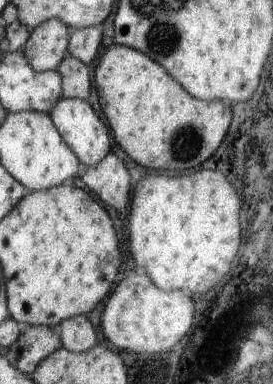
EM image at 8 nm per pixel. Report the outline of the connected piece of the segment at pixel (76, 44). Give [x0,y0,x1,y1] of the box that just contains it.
[67,24,103,65]

